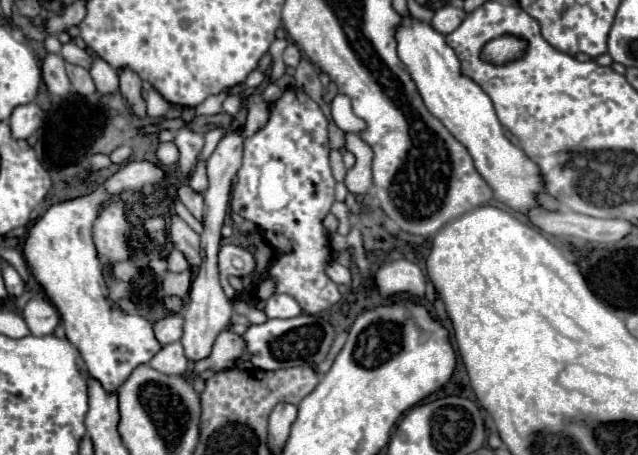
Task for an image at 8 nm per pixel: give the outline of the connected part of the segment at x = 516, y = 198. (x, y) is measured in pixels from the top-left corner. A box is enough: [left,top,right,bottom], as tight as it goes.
[396,17,544,215]

